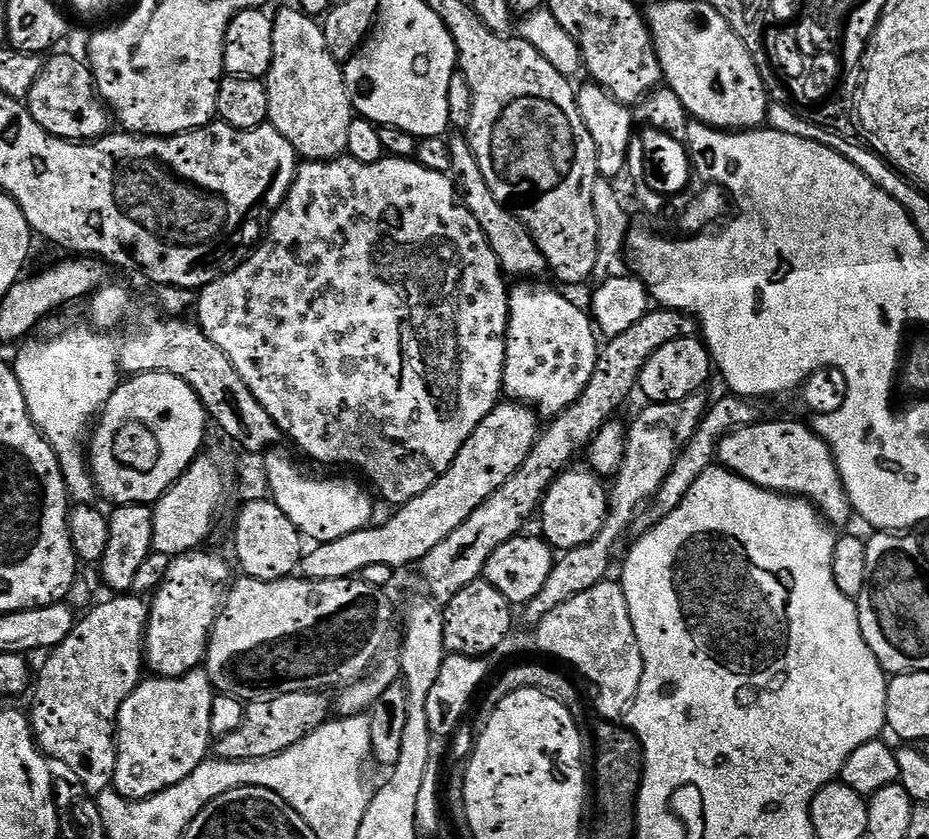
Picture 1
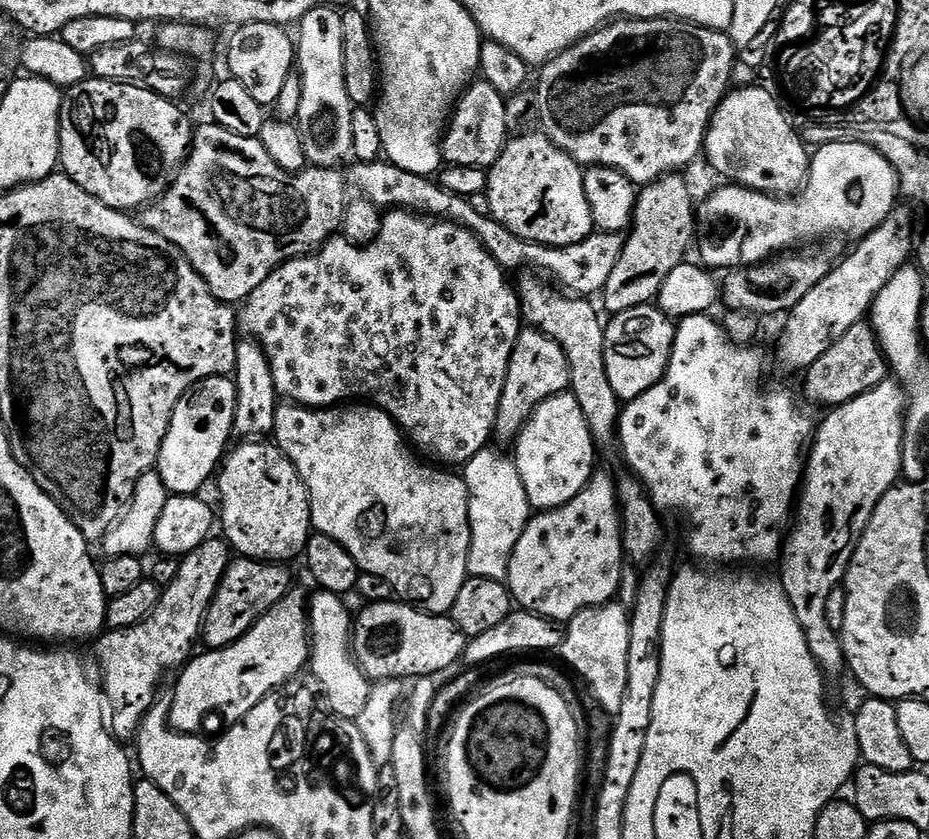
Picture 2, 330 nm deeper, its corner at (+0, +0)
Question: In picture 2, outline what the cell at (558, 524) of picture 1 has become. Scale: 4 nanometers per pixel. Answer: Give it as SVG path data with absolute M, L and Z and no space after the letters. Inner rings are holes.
M568 390L548 397L539 404L531 418L520 429L520 435L514 441L515 448L514 459L518 474L522 474L522 486L526 486L526 498L533 509L540 512L551 512L554 508L570 503L592 481L592 473L597 467L598 449L592 441L590 426L586 426L586 418L582 415L582 406L578 406L578 398L574 398Z

